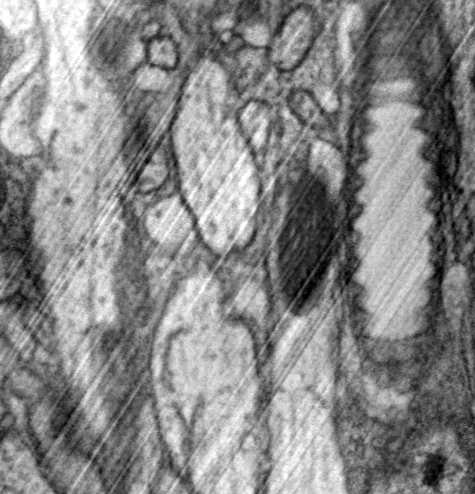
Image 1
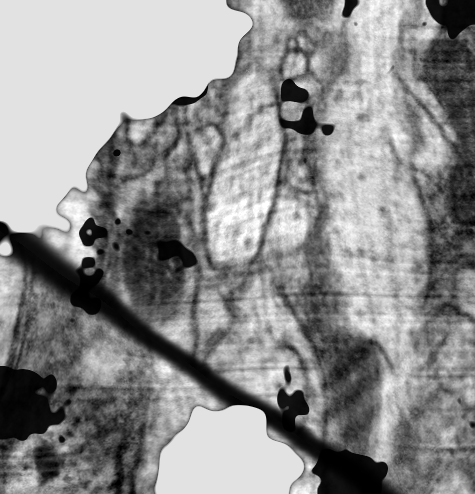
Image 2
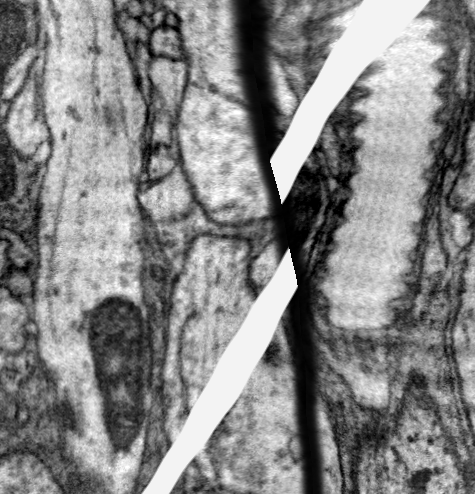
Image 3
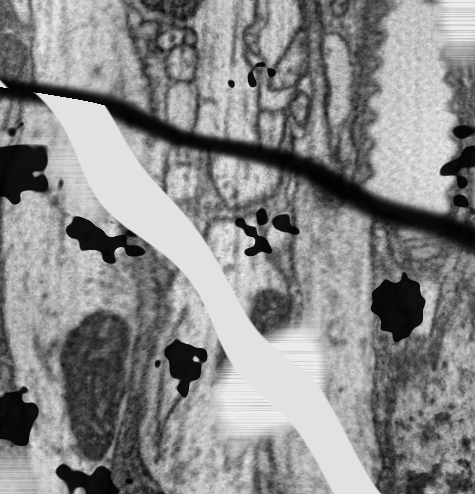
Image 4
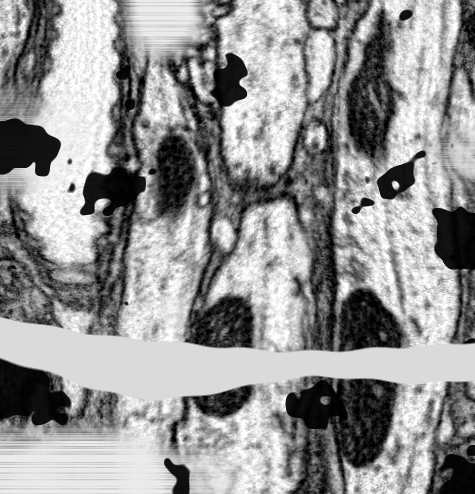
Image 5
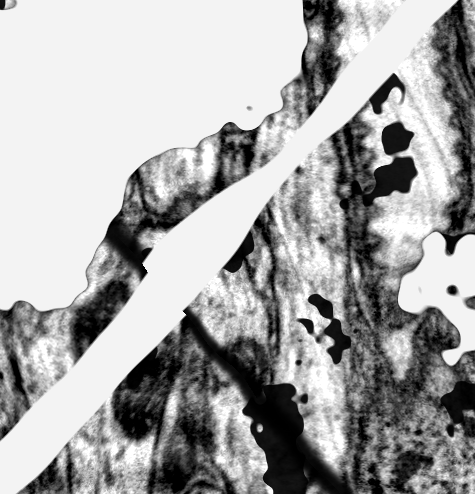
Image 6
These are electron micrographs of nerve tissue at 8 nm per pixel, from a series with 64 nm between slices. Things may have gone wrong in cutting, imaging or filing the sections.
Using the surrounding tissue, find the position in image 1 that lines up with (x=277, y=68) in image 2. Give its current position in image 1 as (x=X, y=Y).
(x=181, y=56)

